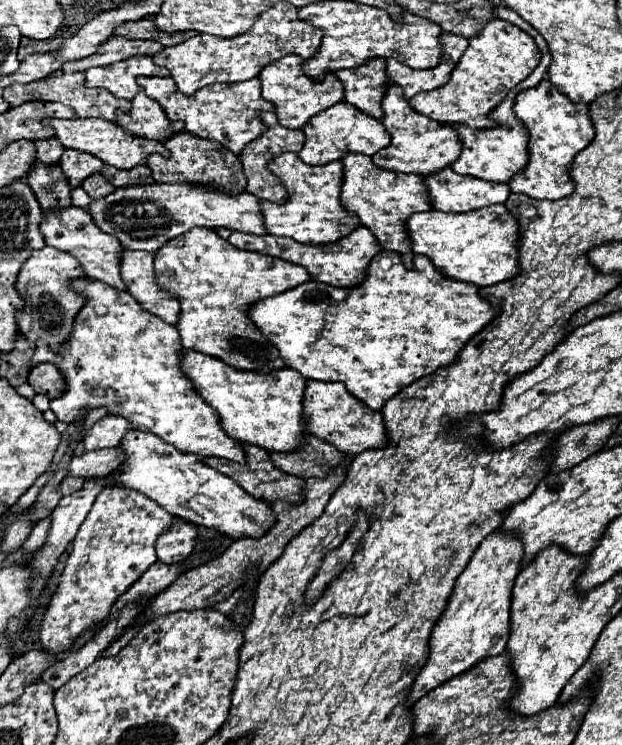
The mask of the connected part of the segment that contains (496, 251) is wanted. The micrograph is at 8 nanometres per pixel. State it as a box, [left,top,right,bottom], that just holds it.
[408,205,520,287]

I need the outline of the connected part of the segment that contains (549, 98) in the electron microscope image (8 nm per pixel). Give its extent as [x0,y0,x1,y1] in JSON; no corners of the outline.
[508,81,596,199]

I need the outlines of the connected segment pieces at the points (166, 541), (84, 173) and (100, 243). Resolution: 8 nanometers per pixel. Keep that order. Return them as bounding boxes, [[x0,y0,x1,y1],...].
[[156,517,198,565],[60,149,104,187],[40,207,126,291]]

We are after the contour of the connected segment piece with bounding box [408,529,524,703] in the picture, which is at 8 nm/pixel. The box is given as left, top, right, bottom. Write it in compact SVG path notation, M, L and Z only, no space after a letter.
M492 531L474 551L464 573L454 585L454 593L442 619L436 623L430 637L430 657L416 677L408 703L416 703L420 697L442 685L454 675L468 671L478 661L494 657L506 649L510 637L510 603L514 579L520 573L524 557L522 541L514 533Z

